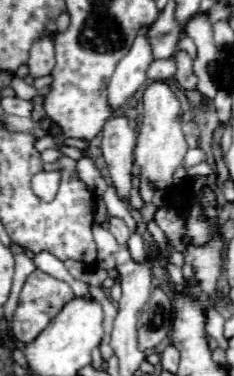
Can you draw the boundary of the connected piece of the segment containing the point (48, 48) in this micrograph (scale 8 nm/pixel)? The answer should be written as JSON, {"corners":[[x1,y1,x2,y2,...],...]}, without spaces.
{"corners":[[46,33,44,39,34,43,32,49,30,49,30,61,28,61,30,77,38,79,38,77,44,77,44,75,50,75,54,63,56,63,54,61,54,43,50,41,50,37]]}

